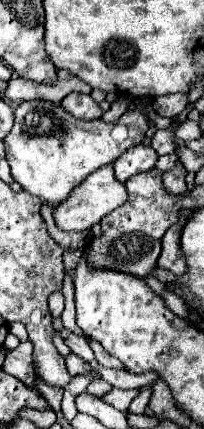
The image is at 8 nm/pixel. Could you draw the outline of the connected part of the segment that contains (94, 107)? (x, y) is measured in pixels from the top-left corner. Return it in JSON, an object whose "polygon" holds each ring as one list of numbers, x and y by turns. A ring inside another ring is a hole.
{"polygon":[[78,92,70,94,68,98,62,100,62,108,80,120,96,120,102,116,100,106,88,94,78,94]]}

